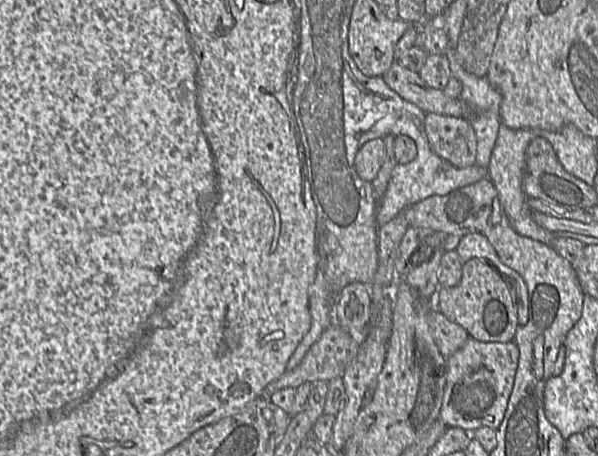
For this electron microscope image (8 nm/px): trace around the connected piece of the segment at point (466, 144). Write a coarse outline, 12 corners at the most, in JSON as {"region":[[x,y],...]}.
{"region":[[426,113],[430,148],[457,168],[475,164],[469,121]]}

